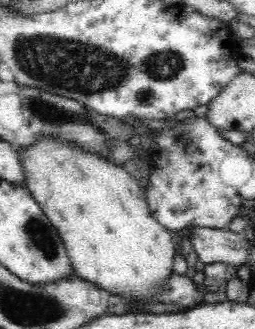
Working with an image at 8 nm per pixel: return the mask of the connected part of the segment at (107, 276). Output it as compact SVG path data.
M51 136L18 153L27 180L25 186L64 241L76 275L110 295L126 295L134 301L147 301L160 291L171 277L176 257L173 232L166 230L151 215L145 192L130 173L104 157L92 155L75 144L62 143Z

